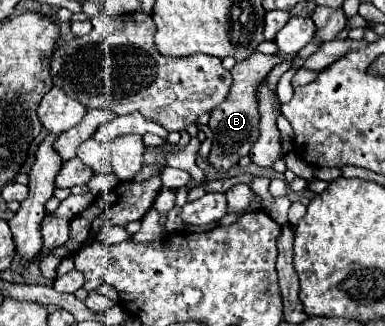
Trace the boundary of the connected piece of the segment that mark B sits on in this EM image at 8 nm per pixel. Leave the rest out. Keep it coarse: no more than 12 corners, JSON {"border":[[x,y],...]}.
{"border":[[253,53],[211,111],[209,163],[225,173],[259,137],[257,85],[281,63]]}

